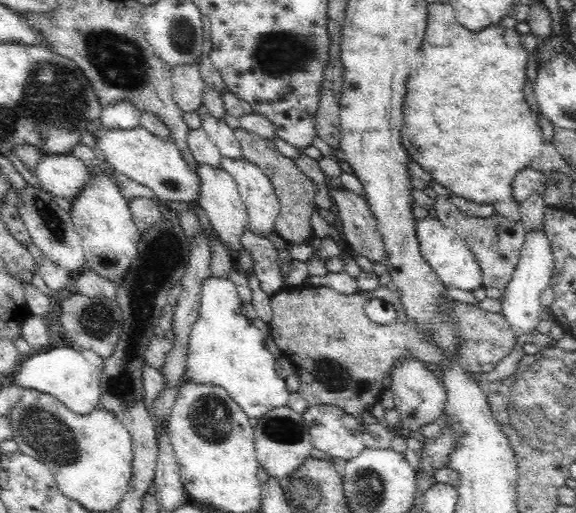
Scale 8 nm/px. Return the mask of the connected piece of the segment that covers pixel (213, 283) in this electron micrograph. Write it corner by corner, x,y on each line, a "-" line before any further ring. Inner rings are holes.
210,277
203,284
202,300
196,322
186,340
186,364
176,380
165,380
162,373
145,366
143,387
146,390
144,408
150,414
158,396
166,389
180,390
188,383
218,387
246,413
248,418
260,418
274,409
288,406
291,394
285,380
276,373
276,358
265,345
266,335
242,312
243,302
232,283
225,277

